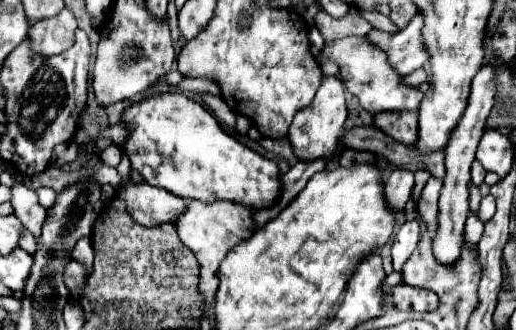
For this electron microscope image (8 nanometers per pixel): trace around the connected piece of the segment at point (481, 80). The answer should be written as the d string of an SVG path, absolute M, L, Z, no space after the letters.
M482 67L480 73L472 81L472 91L468 99L468 107L458 121L452 139L448 143L448 149L444 149L446 155L446 177L444 177L444 187L440 193L440 215L438 215L438 235L434 239L434 255L440 263L454 263L460 255L460 245L464 237L464 221L470 213L468 207L468 183L470 183L470 165L474 161L474 153L478 147L478 141L484 133L486 127L486 117L494 105L496 99L496 81L494 81L494 71L492 67Z

